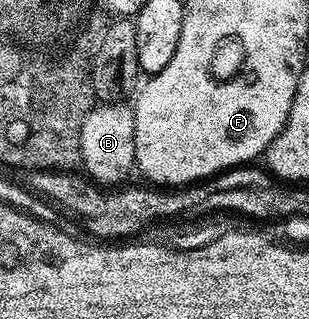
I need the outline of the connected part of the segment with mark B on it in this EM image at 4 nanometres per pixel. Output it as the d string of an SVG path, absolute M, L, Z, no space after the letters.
M96 103L84 115L80 131L82 168L86 176L100 187L119 187L136 168L135 110L127 103Z

